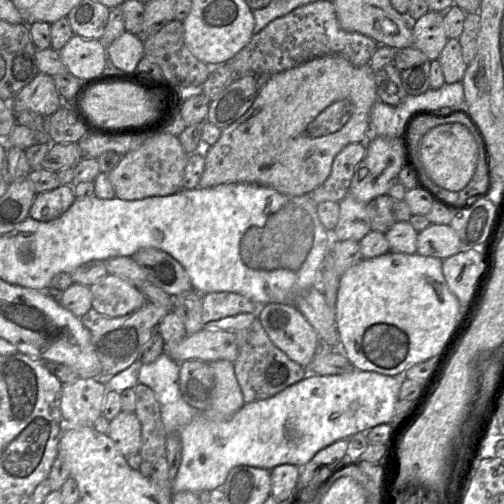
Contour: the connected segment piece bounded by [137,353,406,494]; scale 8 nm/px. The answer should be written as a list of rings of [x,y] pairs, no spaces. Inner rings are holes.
[[[163,353],[160,357],[156,359],[155,362],[151,364],[141,364],[138,369],[137,379],[140,384],[143,384],[153,390],[155,397],[160,404],[161,420],[166,431],[168,432],[168,435],[177,434],[181,440],[182,459],[173,482],[174,494],[184,491],[199,493],[201,491],[212,491],[214,489],[221,489],[230,470],[237,466],[250,466],[254,468],[266,469],[268,471],[271,471],[274,467],[283,464],[291,464],[297,466],[298,468],[302,468],[315,456],[318,451],[331,445],[332,443],[342,439],[347,439],[356,433],[367,432],[369,429],[377,425],[389,424],[394,415],[395,404],[398,401],[398,394],[401,384],[406,378],[404,378],[404,373],[402,374],[402,376],[387,376],[376,372],[361,371],[357,369],[354,369],[354,371],[342,375],[317,375],[307,373],[306,377],[303,378],[301,381],[287,387],[286,389],[272,397],[251,403],[245,403],[243,407],[231,419],[220,422],[209,421],[205,419],[199,411],[189,406],[183,400],[178,383],[179,363],[171,359],[168,354]]]

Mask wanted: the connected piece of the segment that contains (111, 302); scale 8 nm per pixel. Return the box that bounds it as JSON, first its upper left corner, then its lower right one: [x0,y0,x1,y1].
[89,275,147,318]

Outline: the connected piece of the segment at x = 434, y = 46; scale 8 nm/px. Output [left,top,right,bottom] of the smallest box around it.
[412,11,448,61]

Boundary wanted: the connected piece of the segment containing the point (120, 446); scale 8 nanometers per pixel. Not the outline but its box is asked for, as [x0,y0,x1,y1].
[107,411,141,457]

